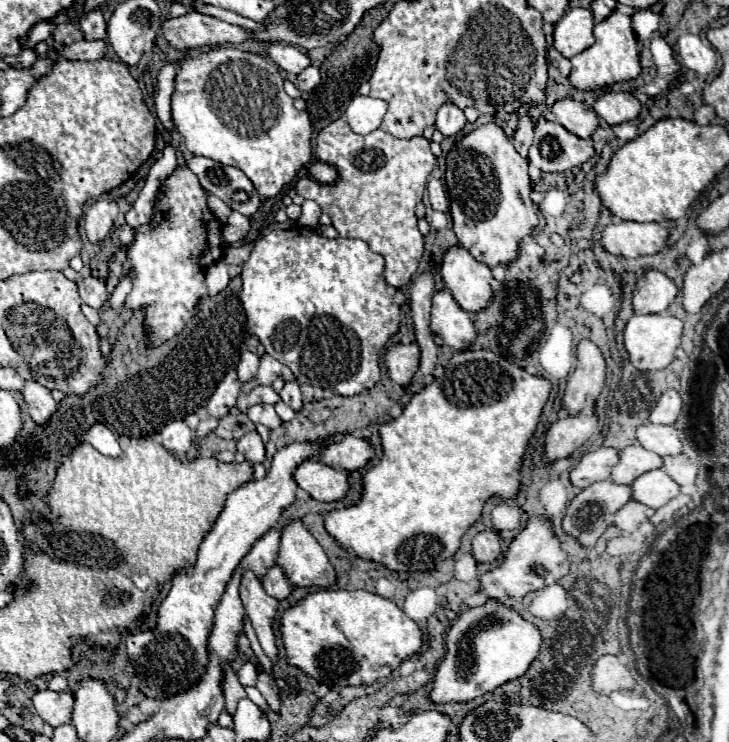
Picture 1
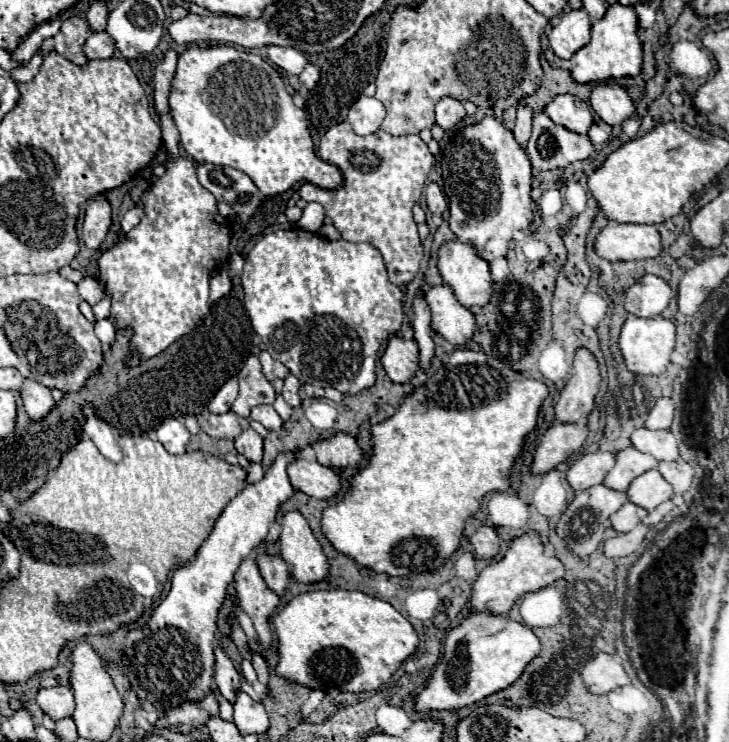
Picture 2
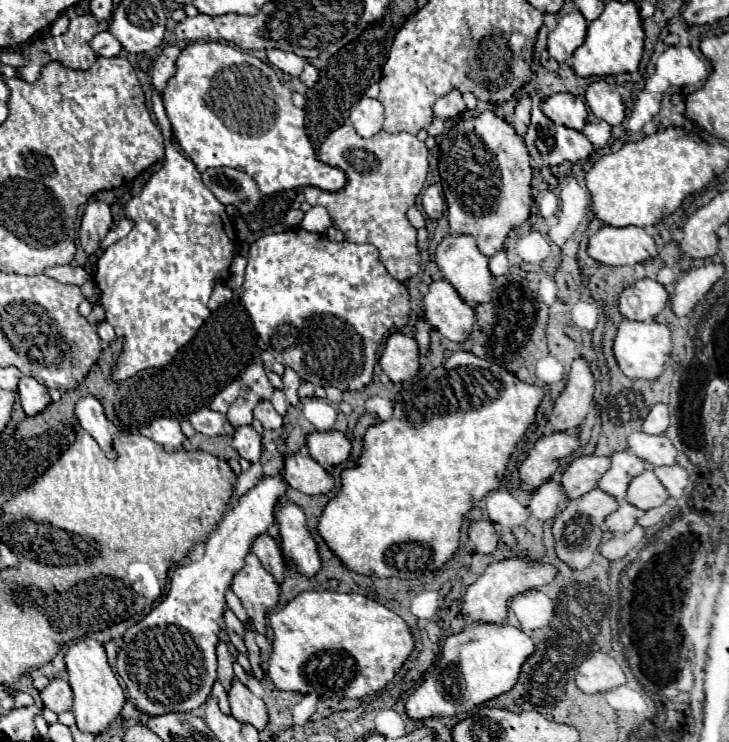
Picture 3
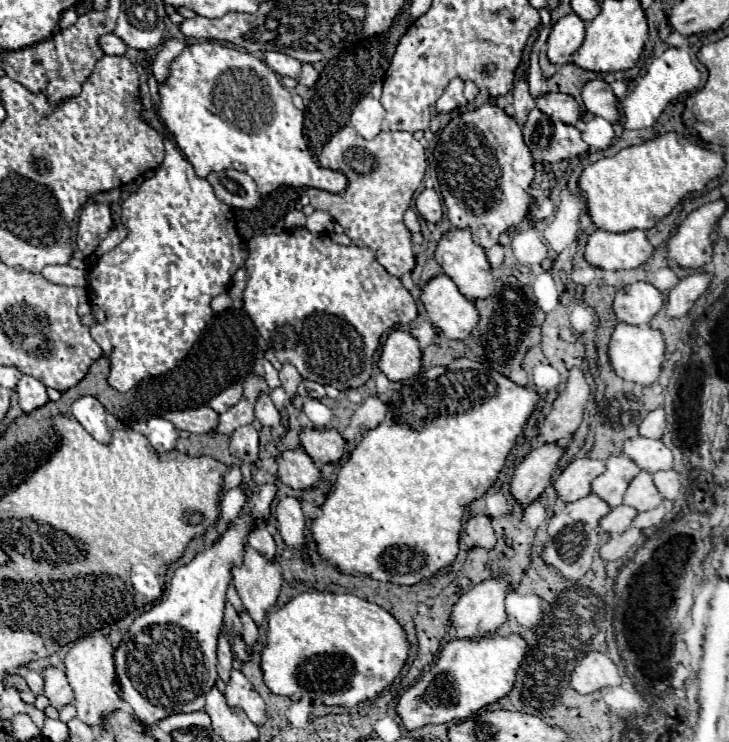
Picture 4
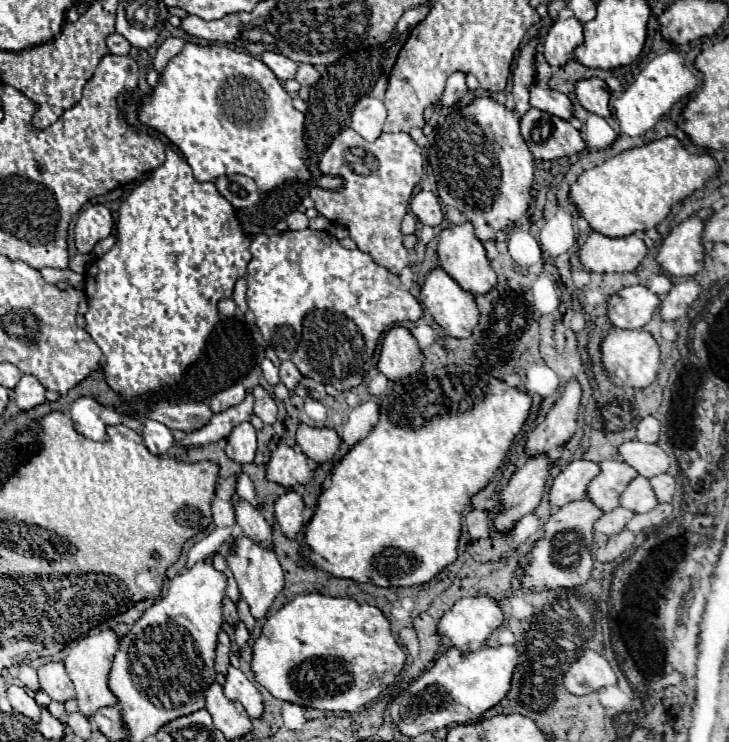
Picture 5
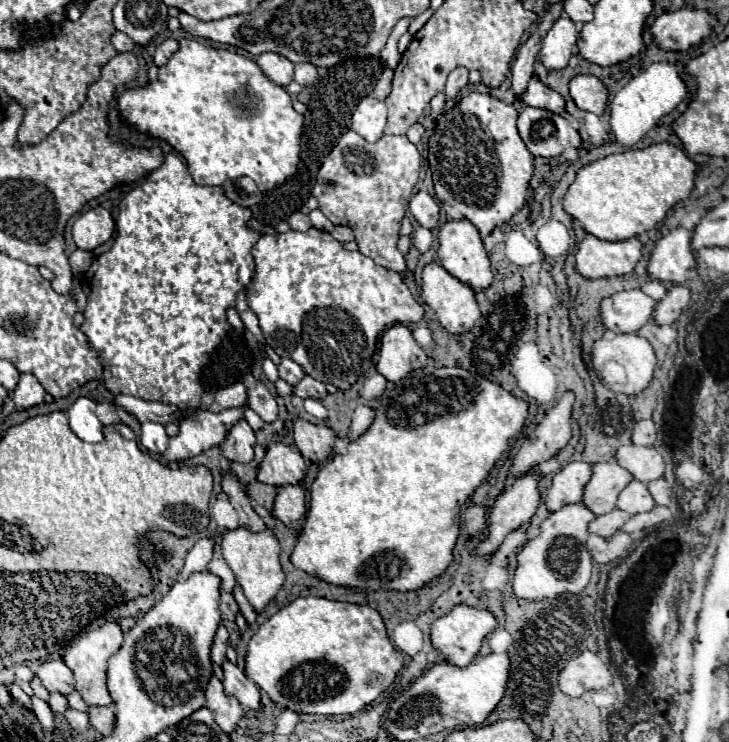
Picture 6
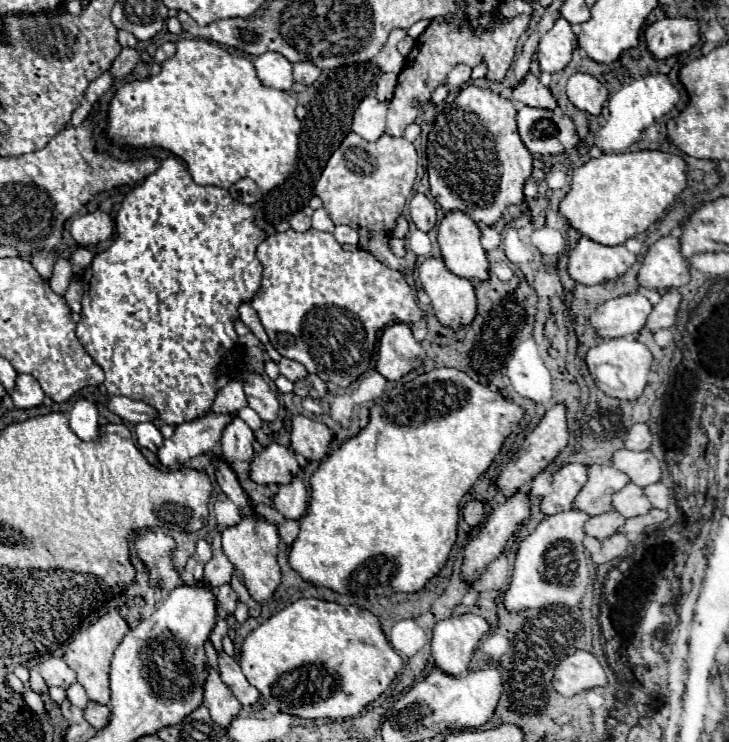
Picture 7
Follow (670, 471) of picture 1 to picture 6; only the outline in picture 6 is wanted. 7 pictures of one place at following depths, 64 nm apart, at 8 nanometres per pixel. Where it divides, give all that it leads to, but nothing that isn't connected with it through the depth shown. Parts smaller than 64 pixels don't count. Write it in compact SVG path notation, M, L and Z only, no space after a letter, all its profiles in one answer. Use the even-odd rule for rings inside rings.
M664 478L652 480L652 482L648 484L648 490L650 490L650 494L652 494L652 498L654 498L654 502L656 502L658 506L668 506L668 504L670 504L672 486L670 486Z

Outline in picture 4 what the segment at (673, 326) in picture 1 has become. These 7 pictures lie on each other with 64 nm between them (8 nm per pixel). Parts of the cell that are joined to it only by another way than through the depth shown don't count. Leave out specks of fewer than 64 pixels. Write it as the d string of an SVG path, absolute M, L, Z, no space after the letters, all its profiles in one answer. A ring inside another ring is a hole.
M618 324L608 342L608 358L610 358L610 366L622 380L648 386L656 382L660 374L660 364L664 360L664 338L658 330L652 330L650 326Z

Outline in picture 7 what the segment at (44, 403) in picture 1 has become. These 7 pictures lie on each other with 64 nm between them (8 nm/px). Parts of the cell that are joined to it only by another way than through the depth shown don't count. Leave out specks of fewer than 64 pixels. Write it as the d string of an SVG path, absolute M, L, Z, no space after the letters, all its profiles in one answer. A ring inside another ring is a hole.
M18 374L12 400L16 408L36 408L44 400L44 392L36 378L32 378L30 374Z

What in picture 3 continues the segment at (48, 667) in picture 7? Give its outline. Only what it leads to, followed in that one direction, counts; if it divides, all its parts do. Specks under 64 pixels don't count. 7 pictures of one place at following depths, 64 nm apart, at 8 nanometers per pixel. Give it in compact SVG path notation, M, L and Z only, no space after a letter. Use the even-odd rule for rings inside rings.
M56 676L56 678L50 680L50 684L40 692L40 698L42 698L44 706L50 708L50 710L54 710L56 714L66 712L66 710L72 708L72 688L60 676Z

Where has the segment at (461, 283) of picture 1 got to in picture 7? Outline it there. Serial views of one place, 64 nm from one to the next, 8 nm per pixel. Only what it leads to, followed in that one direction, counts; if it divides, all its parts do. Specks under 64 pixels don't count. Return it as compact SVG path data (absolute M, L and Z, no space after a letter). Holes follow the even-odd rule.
M446 212L438 226L438 244L444 264L452 274L480 282L488 278L488 260L480 244L480 228L466 212Z

